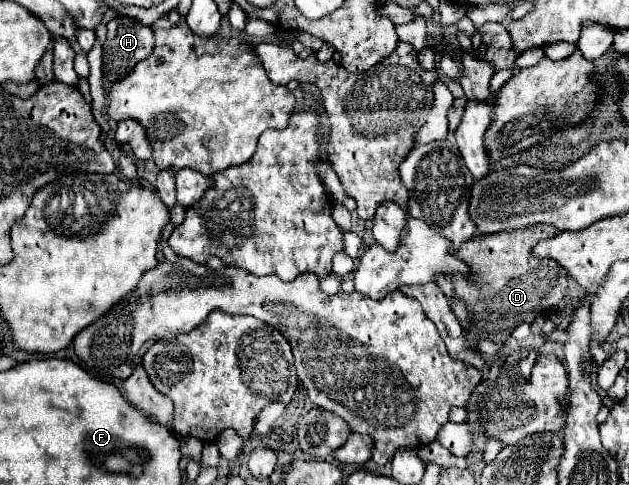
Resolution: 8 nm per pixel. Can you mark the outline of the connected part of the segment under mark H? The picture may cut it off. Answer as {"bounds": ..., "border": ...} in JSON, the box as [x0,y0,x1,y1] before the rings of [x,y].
{"bounds":[104,17,154,81],"border":[[[120,17],[108,23],[104,43],[104,77],[118,81],[134,69],[136,63],[148,59],[154,51],[154,33],[132,17]]]}

